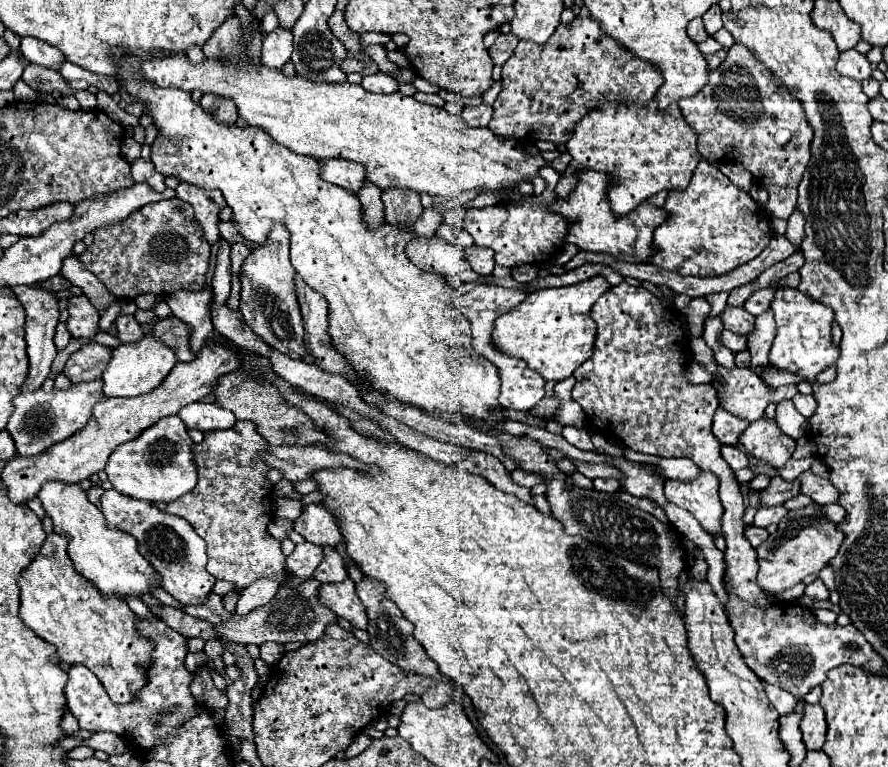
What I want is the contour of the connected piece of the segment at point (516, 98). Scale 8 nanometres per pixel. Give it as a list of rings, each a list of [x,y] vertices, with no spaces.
[[[576,17],[570,23],[560,23],[546,45],[534,45],[530,41],[518,43],[514,55],[502,65],[502,91],[494,101],[494,115],[488,128],[500,137],[514,138],[524,144],[528,138],[531,142],[544,140],[560,145],[572,137],[576,123],[600,101],[626,99],[646,103],[654,99],[662,81],[664,77],[660,69],[656,69],[648,61],[642,61],[618,41],[602,33],[600,23],[596,19]]]

